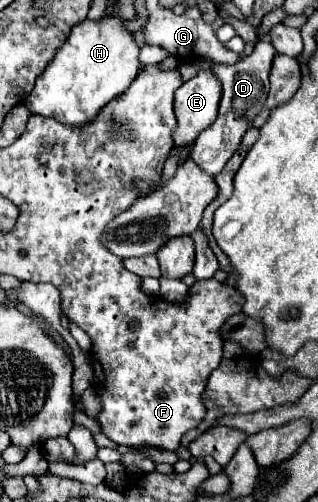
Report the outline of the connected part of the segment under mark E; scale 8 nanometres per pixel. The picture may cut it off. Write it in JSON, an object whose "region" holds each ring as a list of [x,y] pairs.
{"region":[[[201,70],[195,78],[185,82],[175,92],[175,146],[183,142],[191,144],[199,132],[203,132],[217,118],[217,106],[221,100],[221,82],[207,70]]]}

